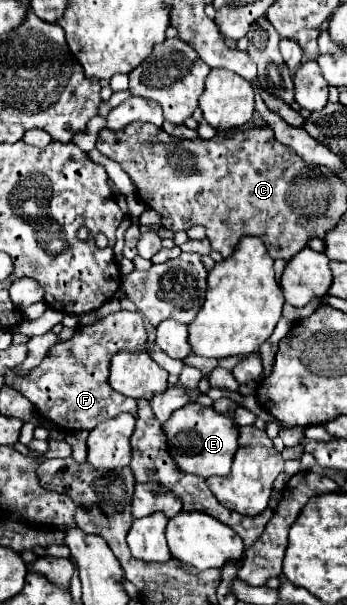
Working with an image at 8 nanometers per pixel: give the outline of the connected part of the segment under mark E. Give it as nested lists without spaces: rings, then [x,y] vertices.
[[[187,403],[187,407],[181,407],[171,415],[171,419],[163,425],[163,431],[167,435],[169,455],[181,471],[199,475],[203,479],[213,475],[227,475],[231,471],[239,431],[229,417],[215,413],[213,407]]]

